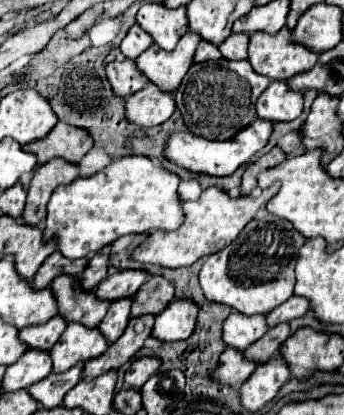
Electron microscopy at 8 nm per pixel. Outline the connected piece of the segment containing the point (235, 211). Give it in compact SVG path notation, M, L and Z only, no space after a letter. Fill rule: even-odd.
M279 182L261 190L259 196L247 194L247 196L237 196L237 198L233 198L229 192L221 188L215 188L215 186L207 188L203 190L199 200L185 202L185 222L181 224L181 228L173 232L165 232L165 230L151 232L149 238L133 250L131 256L139 262L151 262L151 264L167 266L167 268L191 266L201 256L209 256L225 248L227 244L231 244L239 236L239 232L247 226L247 222L255 218L257 210L265 206L277 192L279 192Z

